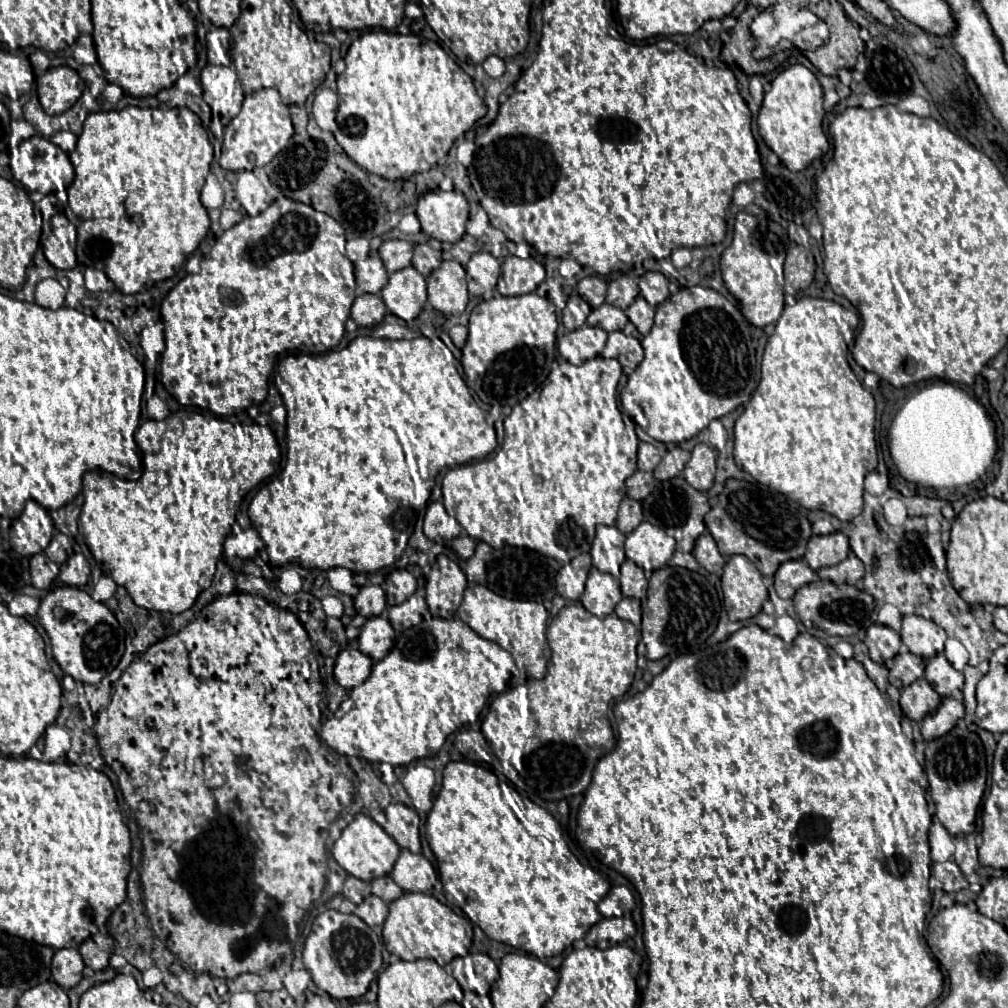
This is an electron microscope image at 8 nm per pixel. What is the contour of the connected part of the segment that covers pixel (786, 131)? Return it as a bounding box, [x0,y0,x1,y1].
[758,64,830,172]

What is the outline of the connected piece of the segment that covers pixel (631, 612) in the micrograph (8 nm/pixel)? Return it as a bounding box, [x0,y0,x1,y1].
[616,597,640,626]

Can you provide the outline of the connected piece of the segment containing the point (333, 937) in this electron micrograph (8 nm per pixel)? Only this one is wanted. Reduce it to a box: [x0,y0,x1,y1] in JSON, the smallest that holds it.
[302,910,382,998]

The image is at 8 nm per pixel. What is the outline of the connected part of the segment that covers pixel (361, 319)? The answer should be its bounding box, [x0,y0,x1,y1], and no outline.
[352,294,386,328]

